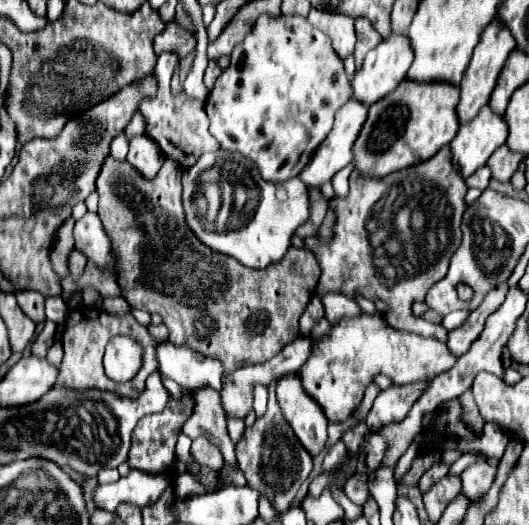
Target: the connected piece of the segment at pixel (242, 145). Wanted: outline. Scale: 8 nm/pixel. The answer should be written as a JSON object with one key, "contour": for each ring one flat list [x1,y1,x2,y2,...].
{"contour":[[261,16,253,32,233,48,231,64,221,72,213,90,205,100,211,120,211,134,223,150,241,152,251,158,265,180,281,182,299,176,317,146,325,140,333,126,335,112,349,100,349,80,341,58,333,52,329,36,313,28,301,16]]}

